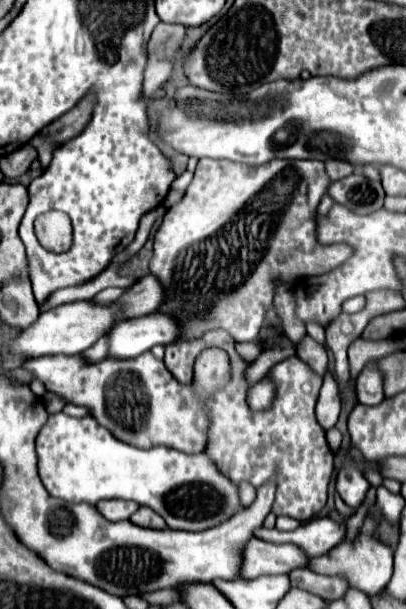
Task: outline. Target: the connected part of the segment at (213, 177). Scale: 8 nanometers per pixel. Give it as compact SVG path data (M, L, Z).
M201 158L197 162L193 182L183 198L167 210L155 234L155 250L149 264L151 274L159 276L165 288L161 312L173 314L183 324L181 340L197 338L215 328L227 330L235 342L255 340L279 282L297 282L307 276L327 274L351 256L351 246L345 248L343 256L339 244L337 248L319 246L315 236L317 204L329 184L325 164L315 160L271 160L261 166L213 158Z

